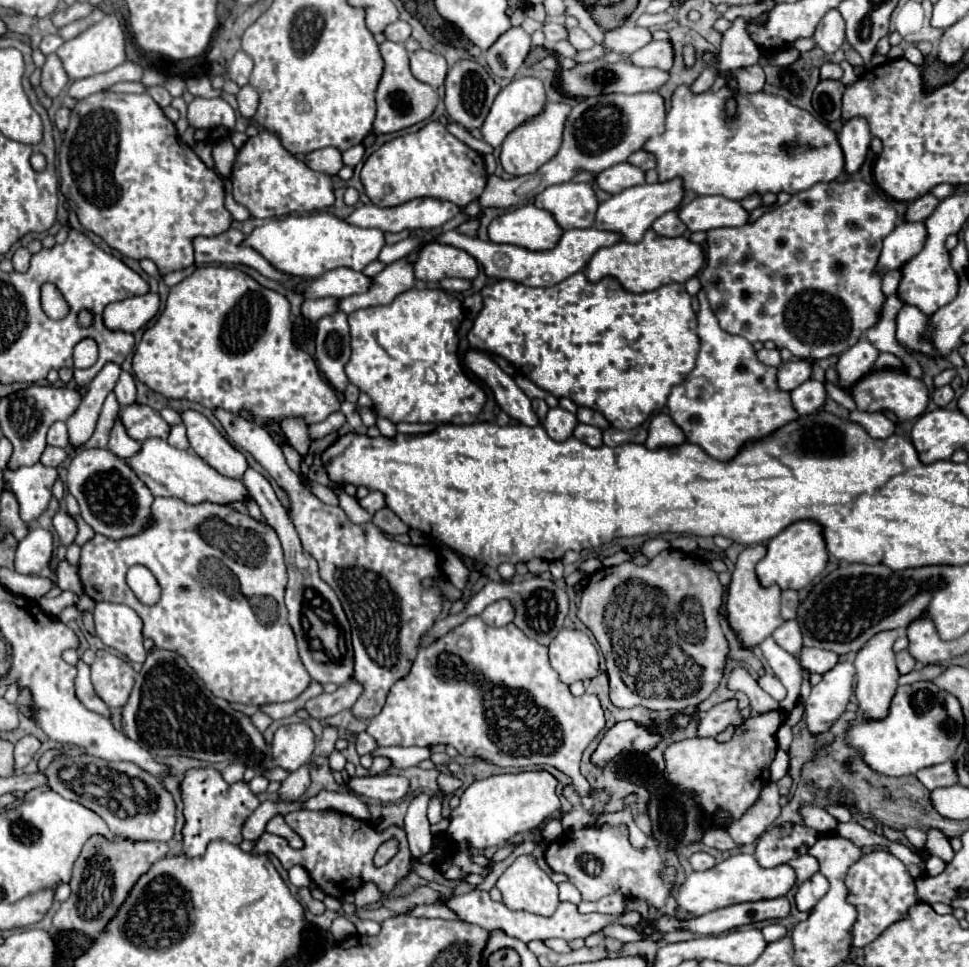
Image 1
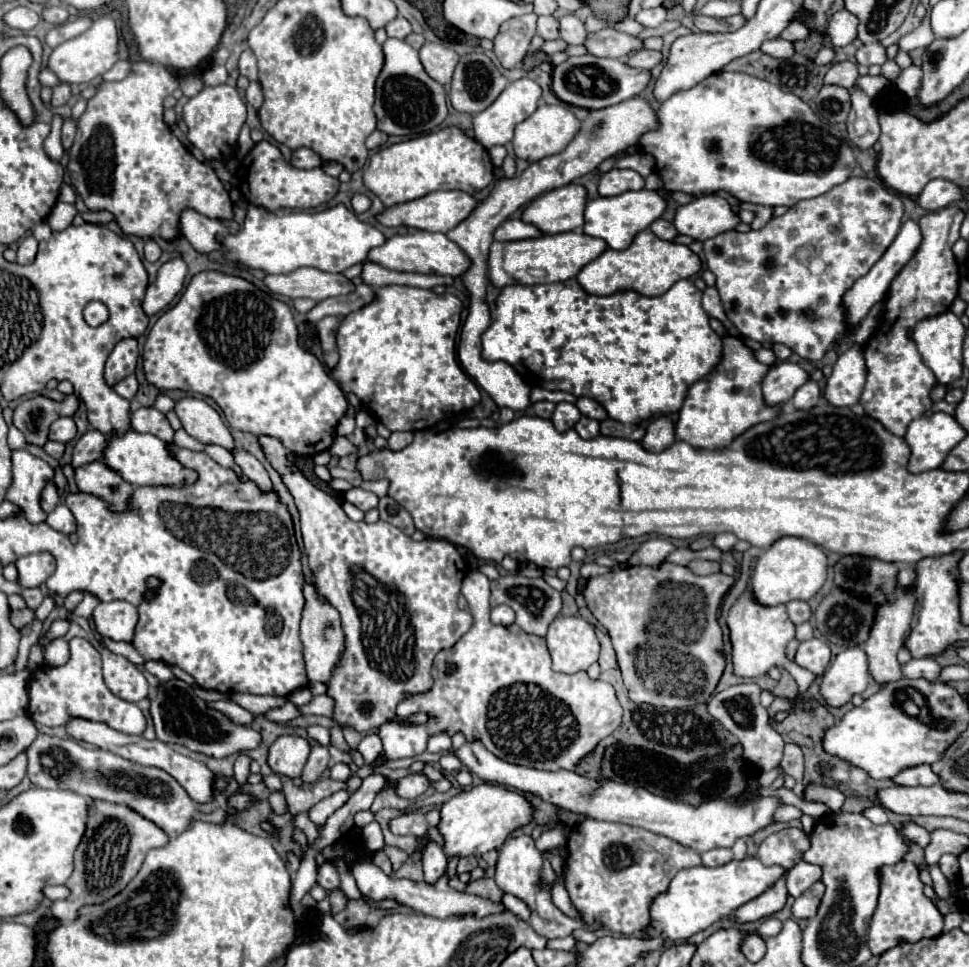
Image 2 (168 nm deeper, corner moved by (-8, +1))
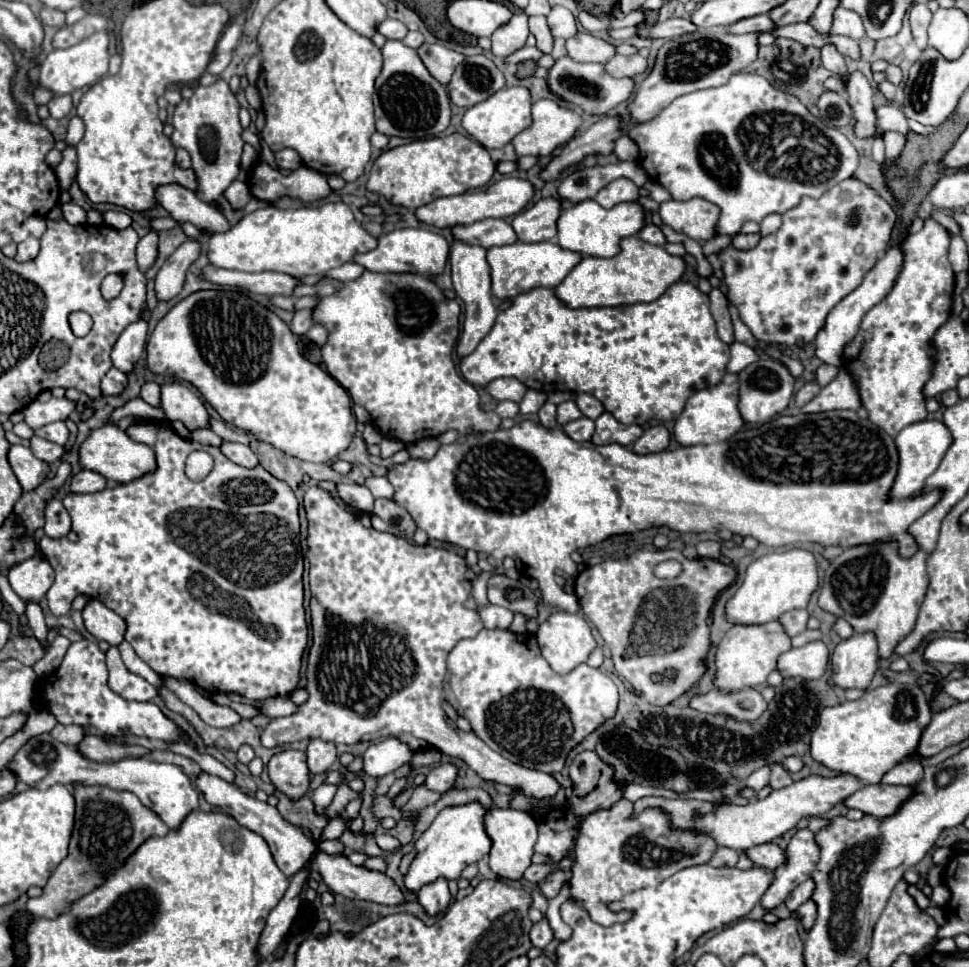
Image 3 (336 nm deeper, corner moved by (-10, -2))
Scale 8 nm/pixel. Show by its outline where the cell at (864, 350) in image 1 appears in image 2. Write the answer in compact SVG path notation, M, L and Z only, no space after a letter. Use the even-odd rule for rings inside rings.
M853 344L847 352L839 354L839 358L833 366L833 374L827 378L827 384L823 390L823 400L831 402L833 406L853 406L859 402L861 386L865 386L865 360L861 358L861 348L857 344Z

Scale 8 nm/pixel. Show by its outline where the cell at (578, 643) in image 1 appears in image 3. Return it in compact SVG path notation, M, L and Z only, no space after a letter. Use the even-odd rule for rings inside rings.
M555 611L547 621L543 621L541 627L537 629L535 637L537 637L537 643L541 647L543 657L549 661L551 669L559 675L565 675L565 673L573 671L577 665L585 663L589 659L589 655L593 653L593 649L597 647L589 623L583 617L571 615L565 611Z

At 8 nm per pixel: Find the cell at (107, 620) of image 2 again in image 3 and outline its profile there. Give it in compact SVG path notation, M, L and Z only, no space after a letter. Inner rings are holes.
M91 599L85 609L83 609L83 621L87 631L95 637L95 639L103 639L109 645L119 645L125 637L125 629L127 629L127 621L117 615L113 609L105 607L101 601Z

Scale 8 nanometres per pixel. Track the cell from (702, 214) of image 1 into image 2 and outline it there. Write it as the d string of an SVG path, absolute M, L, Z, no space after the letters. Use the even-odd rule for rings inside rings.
M701 196L675 210L673 224L679 234L687 234L705 242L721 232L733 230L739 218L731 212L731 206L721 196Z

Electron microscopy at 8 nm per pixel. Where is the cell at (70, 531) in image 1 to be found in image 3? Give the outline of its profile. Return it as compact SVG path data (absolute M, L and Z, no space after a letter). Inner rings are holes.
M51 499L45 509L45 535L59 539L71 531L71 517L59 499Z

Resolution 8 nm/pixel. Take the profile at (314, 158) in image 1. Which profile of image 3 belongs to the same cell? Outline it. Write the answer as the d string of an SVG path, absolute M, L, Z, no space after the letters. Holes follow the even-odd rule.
M283 149L283 151L277 151L275 153L275 161L281 169L289 169L289 171L295 171L303 165L299 153L295 153L295 149Z

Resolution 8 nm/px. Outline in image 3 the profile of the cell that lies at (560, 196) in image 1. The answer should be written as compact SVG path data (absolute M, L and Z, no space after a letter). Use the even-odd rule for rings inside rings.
M545 197L513 219L513 229L523 243L551 241L557 237L557 219L563 213L561 199Z

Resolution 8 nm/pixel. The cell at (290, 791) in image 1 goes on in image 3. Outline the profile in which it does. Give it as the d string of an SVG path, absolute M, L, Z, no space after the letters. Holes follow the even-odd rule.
M311 739L305 753L307 753L307 767L313 775L329 771L331 765L337 761L335 745L321 739Z

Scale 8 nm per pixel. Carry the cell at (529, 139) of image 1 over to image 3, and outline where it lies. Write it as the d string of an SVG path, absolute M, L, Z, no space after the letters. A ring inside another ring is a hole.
M551 99L533 103L533 123L519 135L513 145L517 157L549 157L557 147L565 145L581 125L581 117L565 107L559 107Z

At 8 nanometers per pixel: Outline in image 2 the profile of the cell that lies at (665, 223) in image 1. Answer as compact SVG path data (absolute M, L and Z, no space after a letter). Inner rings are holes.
M655 220L655 222L649 226L649 230L651 230L657 238L661 238L661 240L673 240L673 238L677 236L675 226L673 226L671 222L667 222L667 220Z

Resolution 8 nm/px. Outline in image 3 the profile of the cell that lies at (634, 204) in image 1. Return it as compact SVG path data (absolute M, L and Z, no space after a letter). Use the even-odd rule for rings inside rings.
M587 199L577 203L571 209L565 209L557 221L557 243L565 249L577 251L581 255L593 255L593 257L615 257L621 249L619 241L623 237L637 235L645 225L645 209L637 201L619 203L611 209L601 207L597 201Z

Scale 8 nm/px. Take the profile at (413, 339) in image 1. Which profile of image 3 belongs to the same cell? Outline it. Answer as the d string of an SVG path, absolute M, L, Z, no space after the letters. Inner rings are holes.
M365 271L359 281L339 283L337 287L323 285L319 289L319 299L313 313L315 323L329 327L329 341L321 349L327 371L347 389L353 403L363 405L369 411L371 421L381 435L395 437L409 445L425 437L437 437L449 429L461 433L487 433L499 427L499 415L479 409L479 393L469 381L459 377L453 361L461 307L457 301L447 299L429 277Z

